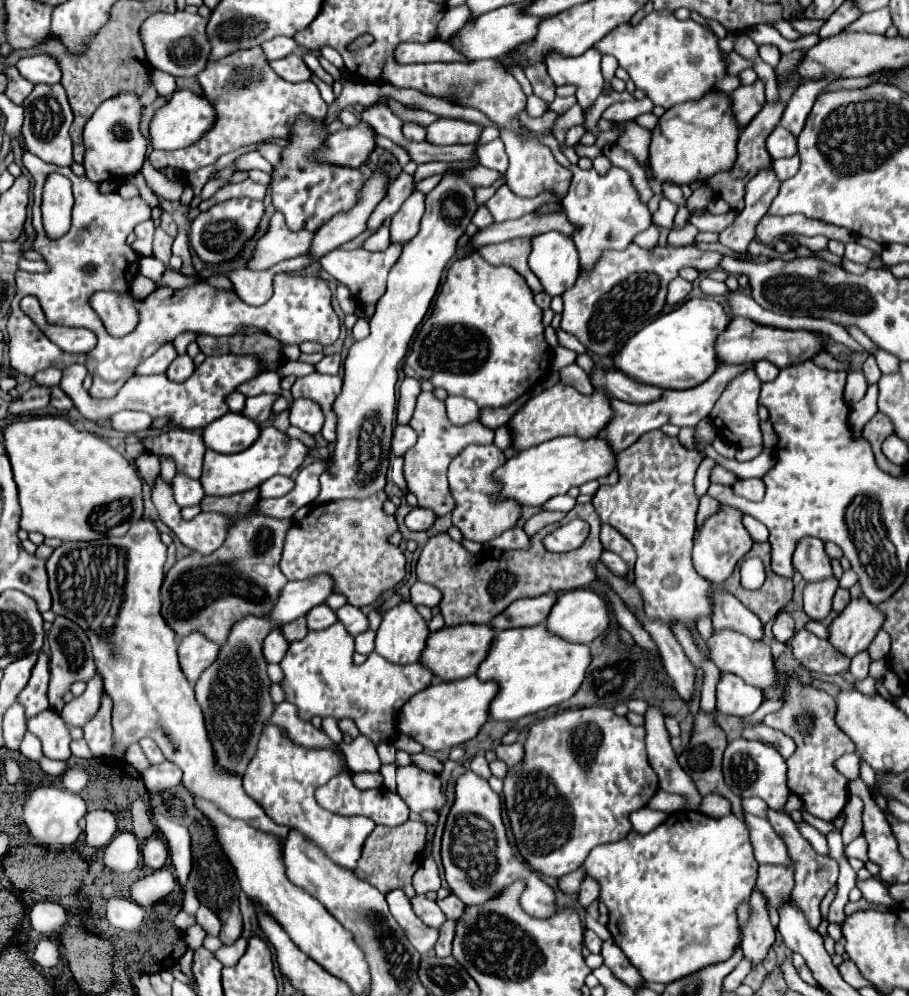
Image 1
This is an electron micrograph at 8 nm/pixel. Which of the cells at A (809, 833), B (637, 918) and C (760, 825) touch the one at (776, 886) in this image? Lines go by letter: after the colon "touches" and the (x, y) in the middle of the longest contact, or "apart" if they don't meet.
A: apart
B: touches (756, 876)
C: touches (775, 864)

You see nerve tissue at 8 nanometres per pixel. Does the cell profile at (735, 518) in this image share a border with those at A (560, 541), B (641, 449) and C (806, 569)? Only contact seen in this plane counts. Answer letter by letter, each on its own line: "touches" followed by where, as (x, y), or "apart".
A: apart
B: touches (693, 564)
C: apart

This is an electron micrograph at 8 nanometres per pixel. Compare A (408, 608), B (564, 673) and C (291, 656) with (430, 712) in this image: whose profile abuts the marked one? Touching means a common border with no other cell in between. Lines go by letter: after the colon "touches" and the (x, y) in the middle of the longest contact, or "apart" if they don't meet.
A: apart
B: touches (496, 693)
C: touches (407, 701)

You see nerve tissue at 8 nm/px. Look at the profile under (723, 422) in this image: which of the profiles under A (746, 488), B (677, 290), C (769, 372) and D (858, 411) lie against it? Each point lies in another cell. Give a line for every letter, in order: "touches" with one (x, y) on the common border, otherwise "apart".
A: apart
B: apart
C: touches (757, 376)
D: apart

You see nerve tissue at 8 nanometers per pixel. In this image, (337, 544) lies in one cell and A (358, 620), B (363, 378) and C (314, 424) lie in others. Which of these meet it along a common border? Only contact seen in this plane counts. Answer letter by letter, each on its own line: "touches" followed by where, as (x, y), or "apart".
A: touches (353, 605)
B: touches (349, 498)
C: apart

